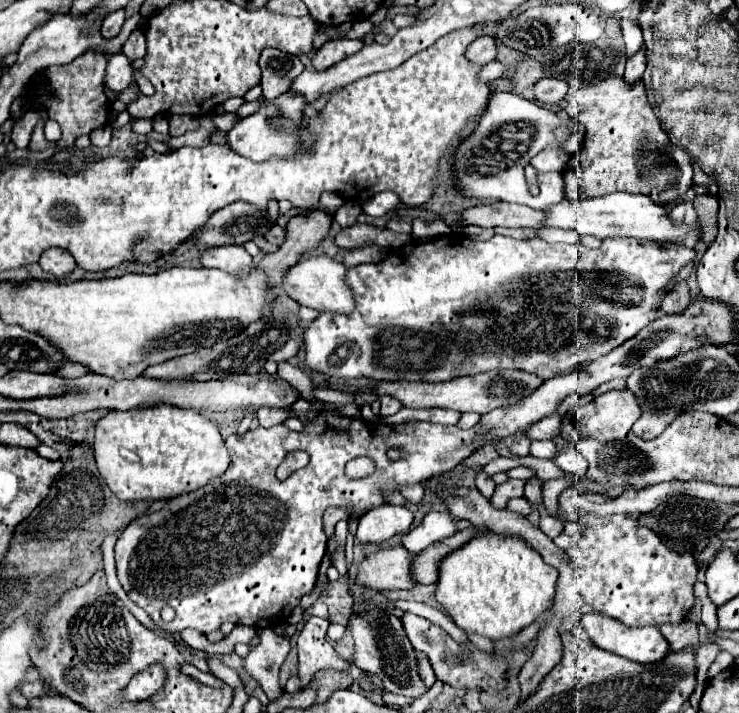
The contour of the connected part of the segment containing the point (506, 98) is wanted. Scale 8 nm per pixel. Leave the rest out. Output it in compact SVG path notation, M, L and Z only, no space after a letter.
M512 92L492 94L490 104L480 116L476 130L468 138L464 138L452 154L452 168L458 194L464 198L494 198L504 202L528 204L538 210L548 204L560 202L564 198L564 180L561 173L538 174L538 196L530 194L524 176L524 166L530 162L532 156L536 156L554 140L552 130L560 124L570 124L570 120L562 120L556 112L538 106L536 102L524 100L522 96L514 96Z

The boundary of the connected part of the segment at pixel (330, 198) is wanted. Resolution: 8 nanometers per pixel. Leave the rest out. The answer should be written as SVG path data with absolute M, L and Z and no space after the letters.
M324 192L320 197L320 205L332 216L334 216L336 210L338 210L344 203L344 199L336 193Z

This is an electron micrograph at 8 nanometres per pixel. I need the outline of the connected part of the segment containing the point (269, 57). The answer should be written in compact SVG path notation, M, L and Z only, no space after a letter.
M264 48L260 56L260 70L262 98L270 102L290 90L290 80L296 80L302 74L304 64L298 60L298 56L286 54L276 48Z

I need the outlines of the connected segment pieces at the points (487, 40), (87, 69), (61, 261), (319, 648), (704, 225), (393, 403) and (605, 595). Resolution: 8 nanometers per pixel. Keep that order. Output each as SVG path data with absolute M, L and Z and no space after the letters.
M482 36L476 38L470 48L466 50L466 58L474 64L486 66L488 62L492 62L496 58L496 40L492 36Z
M86 52L78 56L74 62L64 66L50 66L46 68L48 84L38 88L36 102L38 106L48 108L48 120L56 120L62 128L62 138L58 142L48 142L44 138L44 122L40 120L34 128L30 150L46 150L46 148L70 148L74 146L76 138L82 134L90 134L92 130L108 124L108 98L104 94L104 76L106 76L106 58L96 52Z
M50 248L48 252L42 254L40 266L44 272L50 272L54 276L66 276L66 274L74 272L76 262L70 252L66 252L62 248Z
M312 616L310 622L304 624L304 630L298 636L300 688L306 688L314 678L314 674L322 668L334 668L334 670L348 668L348 662L334 652L332 644L324 636L326 628L328 628L328 620Z
M710 194L698 196L694 199L693 205L697 213L698 224L702 230L702 241L709 244L715 240L718 233L718 196Z
M382 396L380 404L382 404L382 410L380 410L382 416L392 416L392 414L396 414L402 408L402 404L398 400L394 400L392 396Z
M584 514L580 518L580 540L568 550L572 558L572 570L576 586L596 612L624 622L626 626L660 626L666 622L684 620L694 606L692 586L696 582L698 566L692 554L678 554L666 548L660 538L646 526L640 526L628 516L594 516Z

